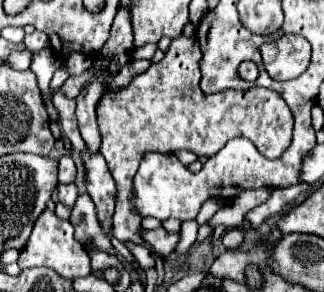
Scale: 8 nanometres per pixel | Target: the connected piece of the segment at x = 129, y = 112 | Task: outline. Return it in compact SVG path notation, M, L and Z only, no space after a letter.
M181 35L181 37L171 41L171 47L165 53L163 61L153 63L143 75L137 75L129 87L121 89L117 93L105 93L97 105L97 125L99 125L99 133L101 133L101 155L105 157L107 167L117 183L117 207L115 207L115 215L113 215L113 235L121 243L127 243L127 241L135 243L135 245L127 245L127 249L133 253L133 257L137 259L141 269L155 267L153 257L161 257L143 241L141 219L133 213L133 209L129 205L129 197L131 197L131 189L133 189L133 173L137 173L137 167L139 167L145 153L149 153L149 151L175 153L179 149L189 149L189 151L195 151L197 155L211 157L229 139L243 135L255 143L255 147L259 149L261 155L273 159L273 157L279 157L285 151L285 147L289 147L289 141L291 141L293 115L279 93L275 93L273 89L253 87L247 91L223 91L223 93L215 93L215 95L205 95L199 89L199 79L201 79L199 61L201 61L201 49L197 45L197 37Z

